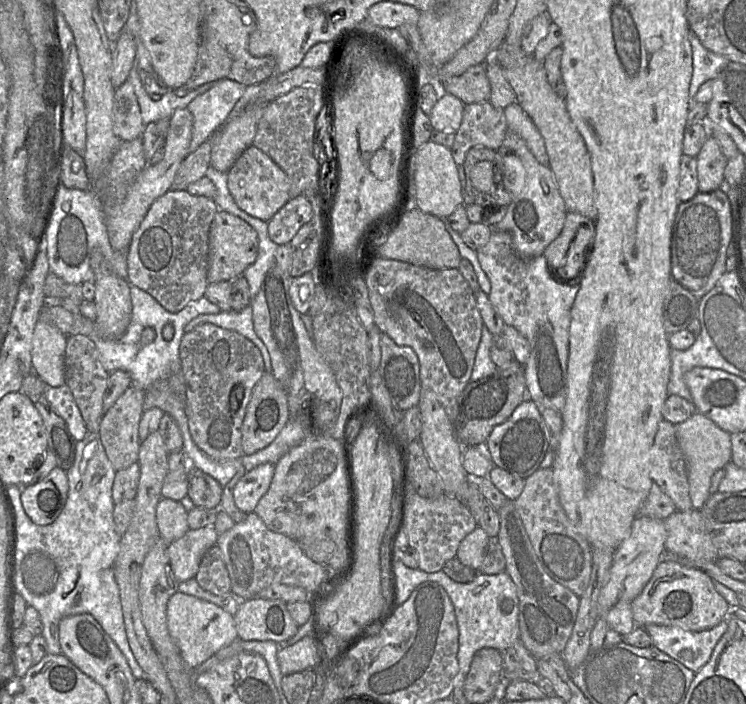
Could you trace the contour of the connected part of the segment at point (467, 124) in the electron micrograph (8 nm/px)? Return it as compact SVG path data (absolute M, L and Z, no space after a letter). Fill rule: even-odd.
M489 101L465 105L461 125L450 149L456 165L464 163L466 153L474 146L497 150L507 131L503 110L493 107Z

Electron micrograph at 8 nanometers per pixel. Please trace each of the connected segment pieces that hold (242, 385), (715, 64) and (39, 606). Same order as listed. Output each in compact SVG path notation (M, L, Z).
M204 323L183 335L179 356L186 383L185 414L192 440L214 460L242 457L243 419L252 389L264 373L260 350L235 331Z
M689 32L689 41L693 59L693 72L689 87L689 96L692 99L700 86L710 79L715 79L727 66L729 60L706 49L694 32Z
M88 432L83 440L77 442L75 462L66 471L66 474L69 485L67 500L58 518L50 525L33 523L21 502L22 487L9 485L9 494L17 519L15 581L18 593L24 598L28 606L34 607L39 613L47 654L61 654L58 628L60 620L68 616L87 613L97 620L122 652L134 678L146 680L146 674L137 663L128 643L119 588L114 577L114 561L119 553L121 539L113 520L115 504L112 499L112 486L116 471L106 455L99 433Z

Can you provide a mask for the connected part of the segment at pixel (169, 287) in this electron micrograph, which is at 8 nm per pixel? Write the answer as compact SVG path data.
M168 190L157 198L132 236L127 250L127 281L153 296L167 311L177 313L190 301L204 296L208 285L207 255L211 223L218 208L213 199L193 196L187 190Z

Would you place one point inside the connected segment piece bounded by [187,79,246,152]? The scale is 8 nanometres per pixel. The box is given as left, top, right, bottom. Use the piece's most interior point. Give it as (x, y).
(210, 110)

